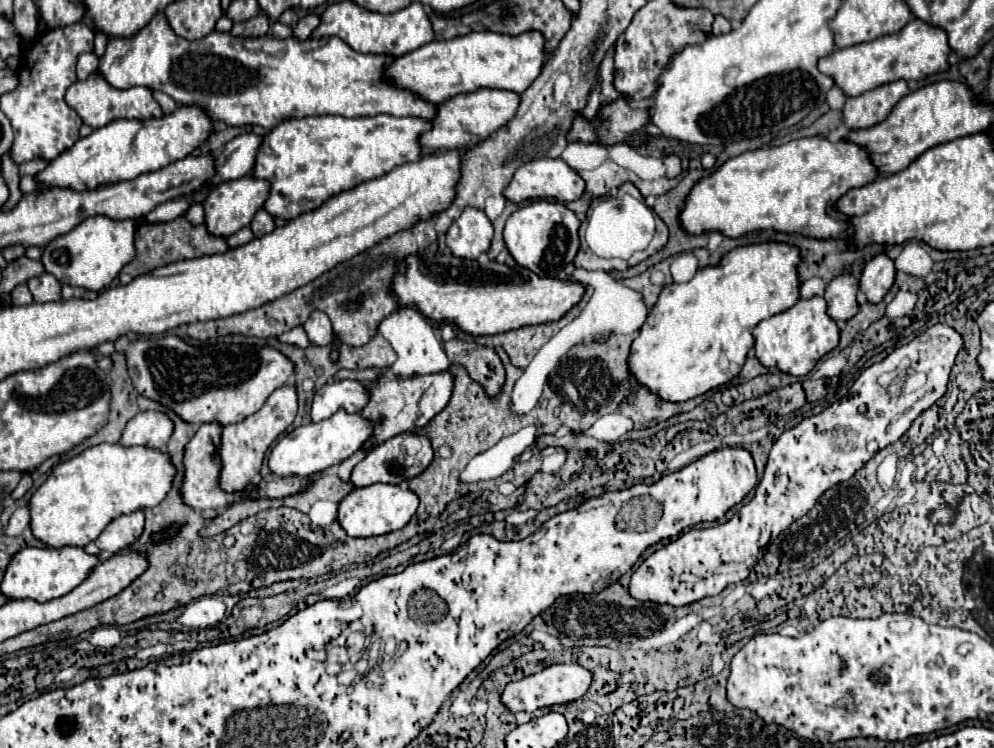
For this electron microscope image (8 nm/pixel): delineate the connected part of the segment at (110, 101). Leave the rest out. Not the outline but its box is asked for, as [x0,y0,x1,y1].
[66,74,162,128]

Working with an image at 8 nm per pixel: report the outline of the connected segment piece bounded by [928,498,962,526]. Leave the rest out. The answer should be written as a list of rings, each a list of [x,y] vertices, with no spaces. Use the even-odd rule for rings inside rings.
[[[958,498],[956,502],[940,502],[940,504],[930,512],[928,518],[930,518],[934,524],[944,524],[944,526],[954,524],[956,514],[958,514],[958,510],[960,510],[960,502],[962,502],[962,498]]]

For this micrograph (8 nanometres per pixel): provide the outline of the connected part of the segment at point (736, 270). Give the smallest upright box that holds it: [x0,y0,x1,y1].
[628,244,798,402]

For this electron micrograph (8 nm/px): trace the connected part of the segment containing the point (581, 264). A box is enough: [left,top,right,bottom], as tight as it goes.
[574,236,656,270]

